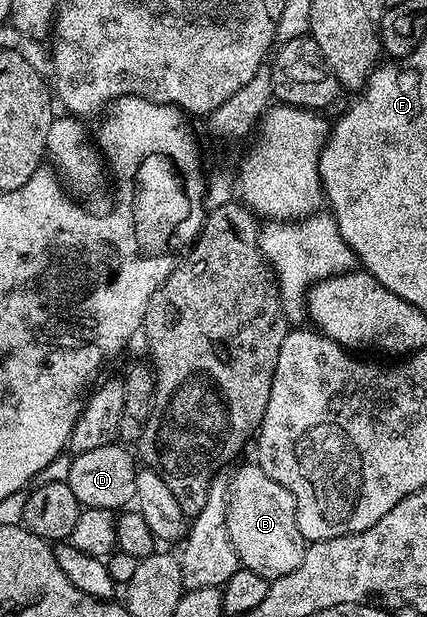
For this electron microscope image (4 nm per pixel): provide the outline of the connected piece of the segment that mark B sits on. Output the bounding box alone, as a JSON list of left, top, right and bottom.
[224,462,308,582]

